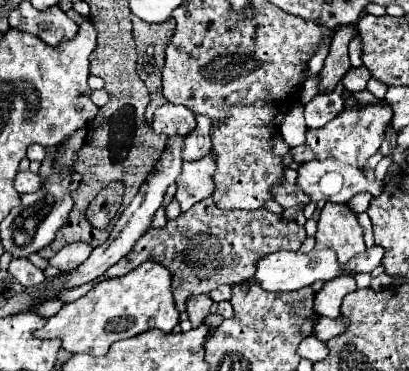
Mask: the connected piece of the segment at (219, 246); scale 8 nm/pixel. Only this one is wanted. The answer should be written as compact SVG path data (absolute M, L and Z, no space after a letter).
M212 197L198 201L178 219L168 221L162 229L148 229L134 245L126 259L120 259L106 273L108 277L120 277L130 273L144 261L156 261L170 269L174 301L180 311L186 309L190 295L210 293L220 285L236 285L254 277L254 263L262 255L274 251L298 251L306 231L296 221L282 219L268 209L258 211L222 211Z

